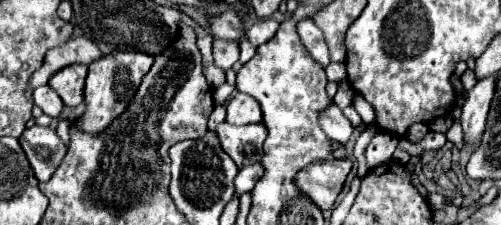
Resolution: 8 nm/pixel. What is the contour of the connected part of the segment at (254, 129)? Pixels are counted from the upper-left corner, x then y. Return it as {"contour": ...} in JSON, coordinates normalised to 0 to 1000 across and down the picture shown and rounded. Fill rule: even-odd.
{"contour":[[[435,551],[427,569],[447,676],[471,720],[475,747],[515,720],[527,676],[523,640],[531,622],[527,551],[495,551],[495,560],[463,560],[463,551]]]}

